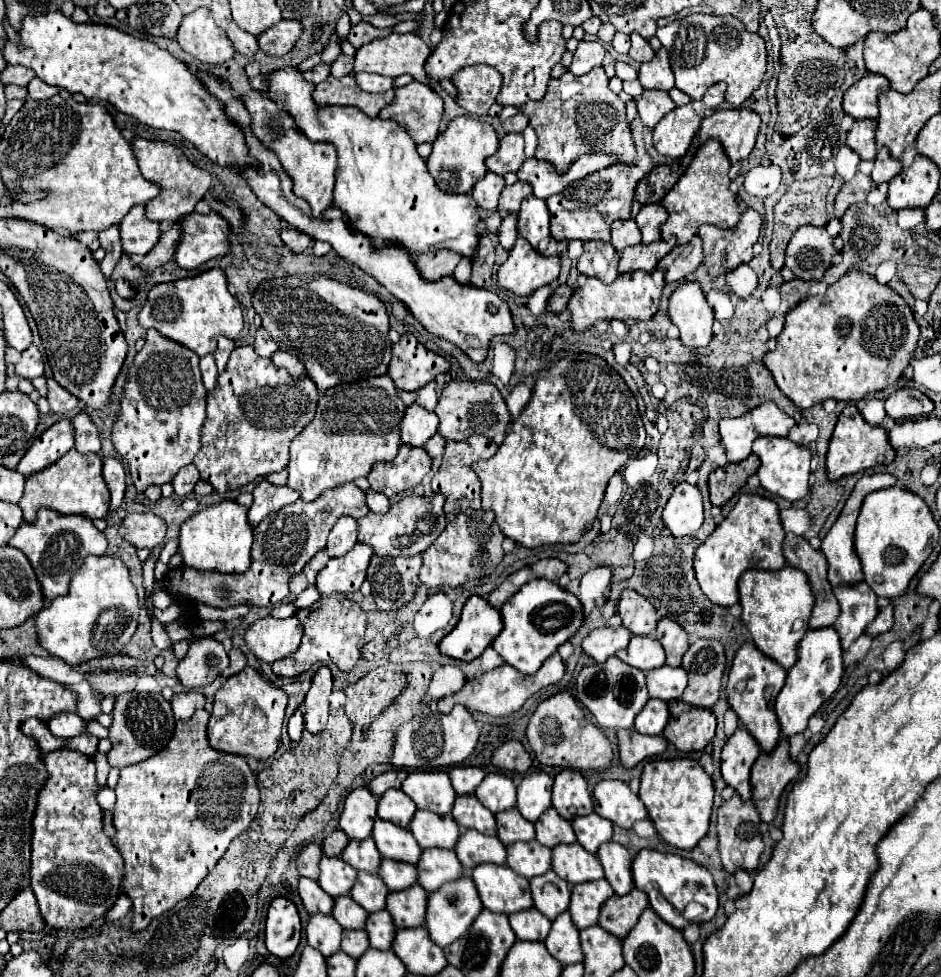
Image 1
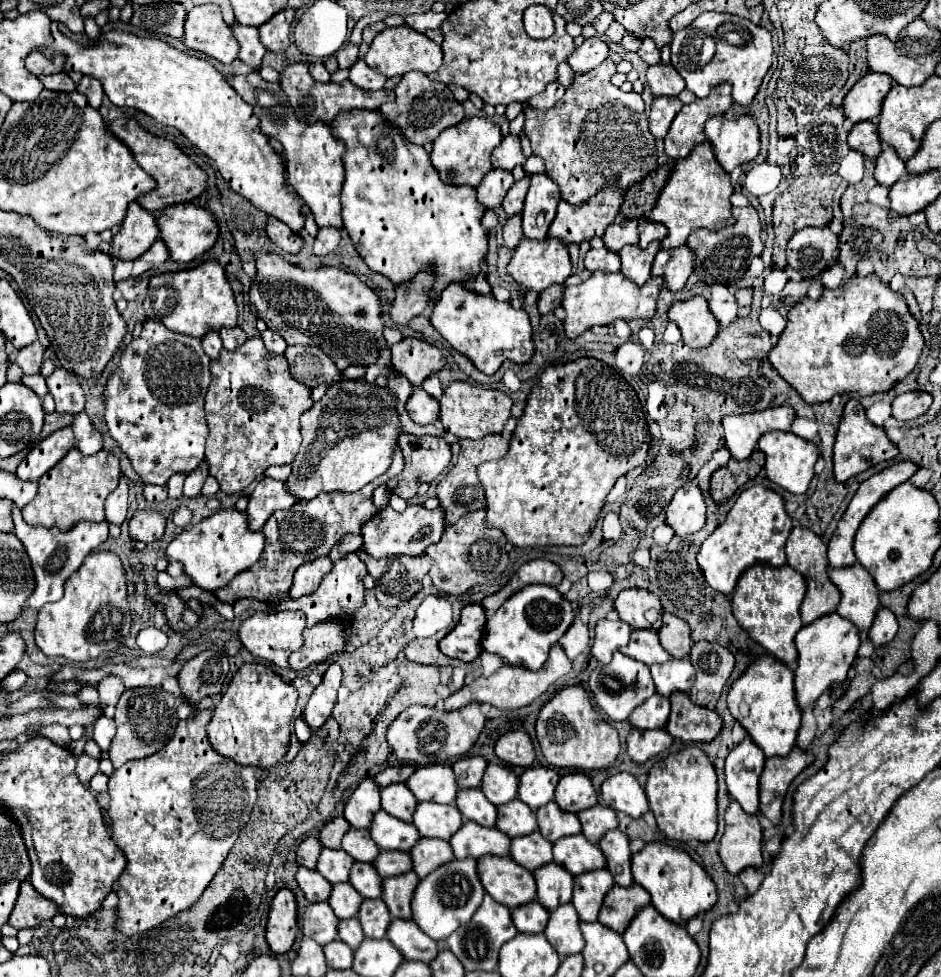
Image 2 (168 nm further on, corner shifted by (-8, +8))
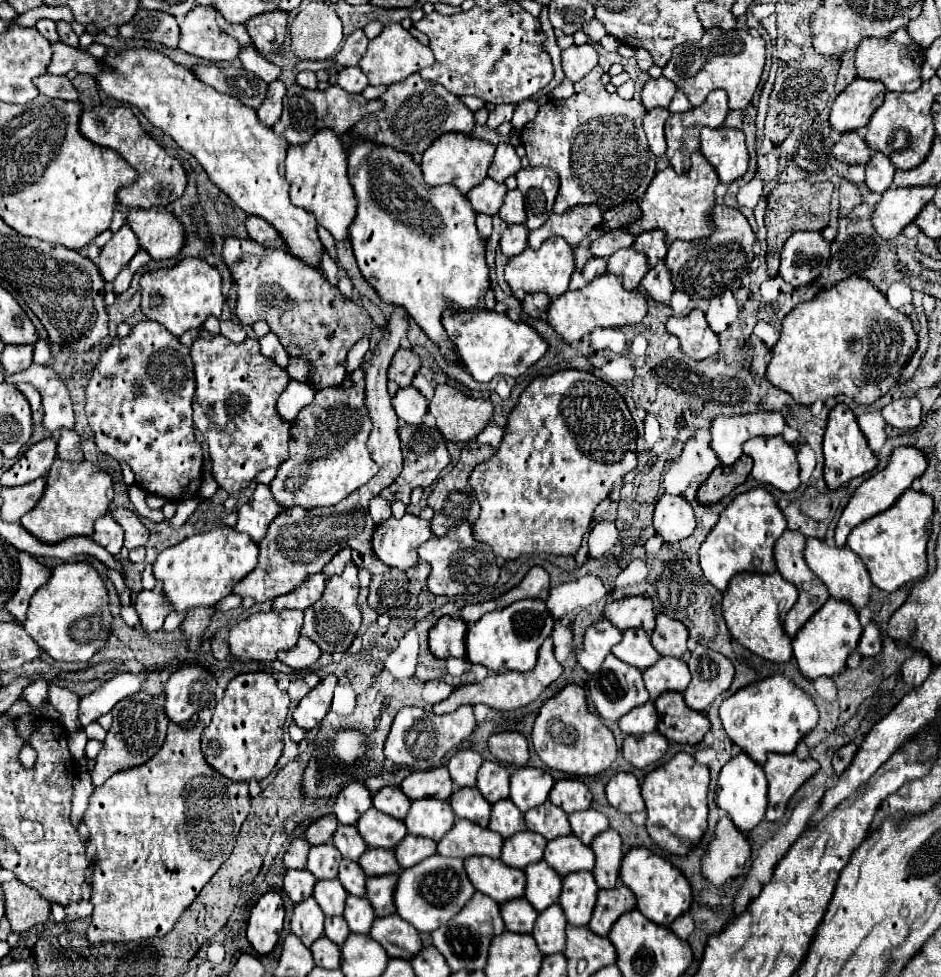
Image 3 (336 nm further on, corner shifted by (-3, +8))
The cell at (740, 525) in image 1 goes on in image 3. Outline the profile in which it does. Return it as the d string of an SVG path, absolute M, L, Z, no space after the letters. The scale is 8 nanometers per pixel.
M751 489L747 493L737 495L719 515L717 525L711 529L707 539L699 549L699 563L705 579L715 585L719 591L727 589L727 583L733 575L749 571L749 573L773 573L777 569L773 547L775 541L787 529L787 521L777 507L773 495L763 489Z

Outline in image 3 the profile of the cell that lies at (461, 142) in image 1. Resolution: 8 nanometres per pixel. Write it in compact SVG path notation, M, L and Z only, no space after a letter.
M445 133L437 141L433 141L431 147L423 153L423 161L421 161L423 179L431 187L451 183L465 195L487 177L487 169L491 165L493 153L495 153L495 145L491 141L477 139L465 133Z

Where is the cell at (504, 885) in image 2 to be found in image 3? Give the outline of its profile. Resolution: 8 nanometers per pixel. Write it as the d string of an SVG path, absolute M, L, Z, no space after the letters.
M469 857L465 859L465 871L477 891L489 895L497 903L523 897L525 873L503 865L501 859Z

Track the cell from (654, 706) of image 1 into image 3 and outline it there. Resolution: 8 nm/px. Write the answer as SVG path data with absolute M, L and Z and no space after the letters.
M647 701L647 705L639 705L639 709L631 709L631 713L623 715L619 719L619 727L627 735L641 735L641 733L653 733L657 729L657 709L653 701Z

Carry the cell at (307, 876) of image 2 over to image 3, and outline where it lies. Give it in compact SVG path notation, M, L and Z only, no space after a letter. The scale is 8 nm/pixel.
M287 869L287 873L285 873L285 893L293 903L301 903L303 899L311 897L315 883L317 883L317 879L311 877L311 873L307 873L307 869L303 869L303 871Z

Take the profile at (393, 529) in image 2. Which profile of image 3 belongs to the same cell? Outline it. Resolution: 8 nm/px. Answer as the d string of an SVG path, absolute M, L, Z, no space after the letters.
M405 513L405 517L389 517L375 527L373 553L387 565L409 569L417 565L417 547L431 537L431 523Z

